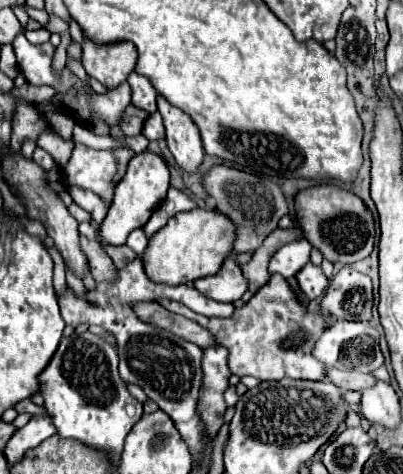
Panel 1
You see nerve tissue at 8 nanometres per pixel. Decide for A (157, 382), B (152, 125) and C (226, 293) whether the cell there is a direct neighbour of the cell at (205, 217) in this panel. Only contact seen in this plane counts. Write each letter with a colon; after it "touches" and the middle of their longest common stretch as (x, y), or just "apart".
A: touches (154, 280)
B: apart
C: touches (216, 272)

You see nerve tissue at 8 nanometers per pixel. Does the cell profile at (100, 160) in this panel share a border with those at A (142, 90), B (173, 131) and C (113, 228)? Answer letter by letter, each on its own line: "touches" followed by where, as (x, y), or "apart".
A: apart
B: apart
C: touches (112, 195)

